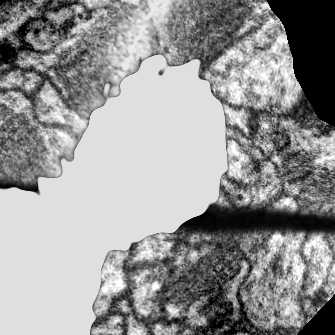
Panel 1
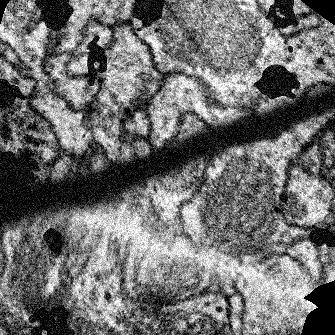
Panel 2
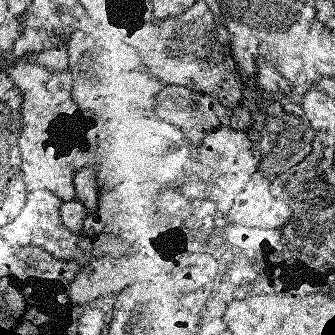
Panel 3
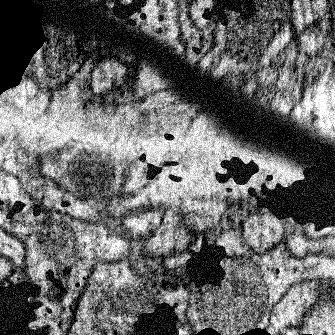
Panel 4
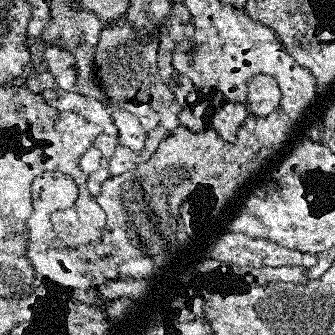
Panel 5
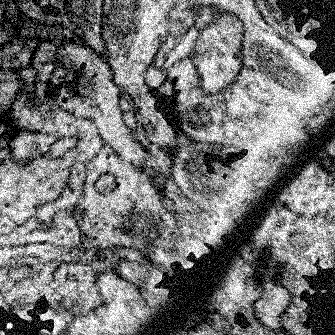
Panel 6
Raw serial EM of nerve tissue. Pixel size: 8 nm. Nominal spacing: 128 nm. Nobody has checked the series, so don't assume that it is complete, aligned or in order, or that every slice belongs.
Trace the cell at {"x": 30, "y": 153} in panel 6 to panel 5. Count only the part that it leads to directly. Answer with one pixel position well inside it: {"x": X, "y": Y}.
{"x": 70, "y": 122}

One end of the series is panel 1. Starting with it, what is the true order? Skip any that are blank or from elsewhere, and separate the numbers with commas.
1, 2, 3, 4, 5, 6

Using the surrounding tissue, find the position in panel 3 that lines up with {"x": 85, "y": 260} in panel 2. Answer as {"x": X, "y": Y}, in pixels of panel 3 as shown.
{"x": 265, "y": 220}

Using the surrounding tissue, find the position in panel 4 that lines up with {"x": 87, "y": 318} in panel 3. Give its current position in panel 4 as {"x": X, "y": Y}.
{"x": 194, "y": 9}

